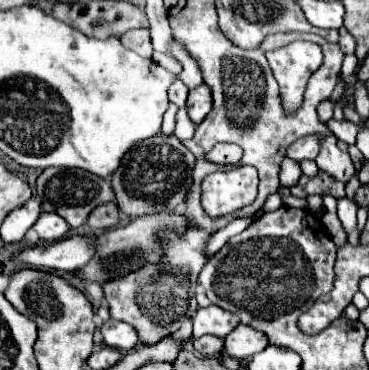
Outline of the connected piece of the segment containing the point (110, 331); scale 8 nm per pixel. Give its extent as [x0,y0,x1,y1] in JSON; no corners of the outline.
[102,319,140,351]

